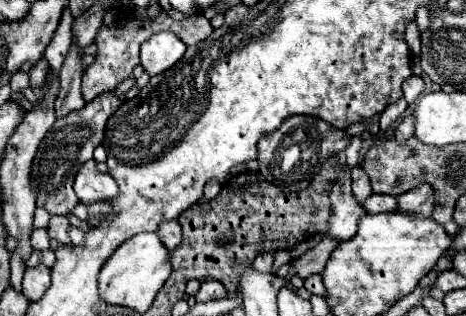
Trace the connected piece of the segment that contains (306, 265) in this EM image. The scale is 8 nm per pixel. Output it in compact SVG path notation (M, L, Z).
M327 236L317 246L313 246L309 252L305 252L301 258L293 260L293 268L297 270L297 276L305 280L311 274L323 272L323 268L327 264L327 258L335 250L335 246L337 246L337 242Z

